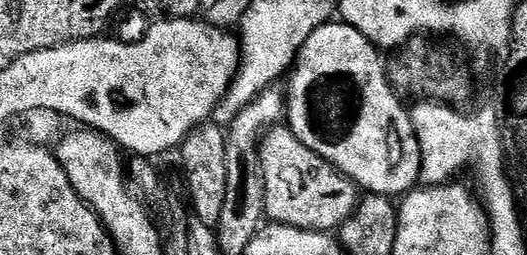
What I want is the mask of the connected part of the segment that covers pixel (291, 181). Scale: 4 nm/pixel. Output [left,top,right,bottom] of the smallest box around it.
[259,127,359,234]

